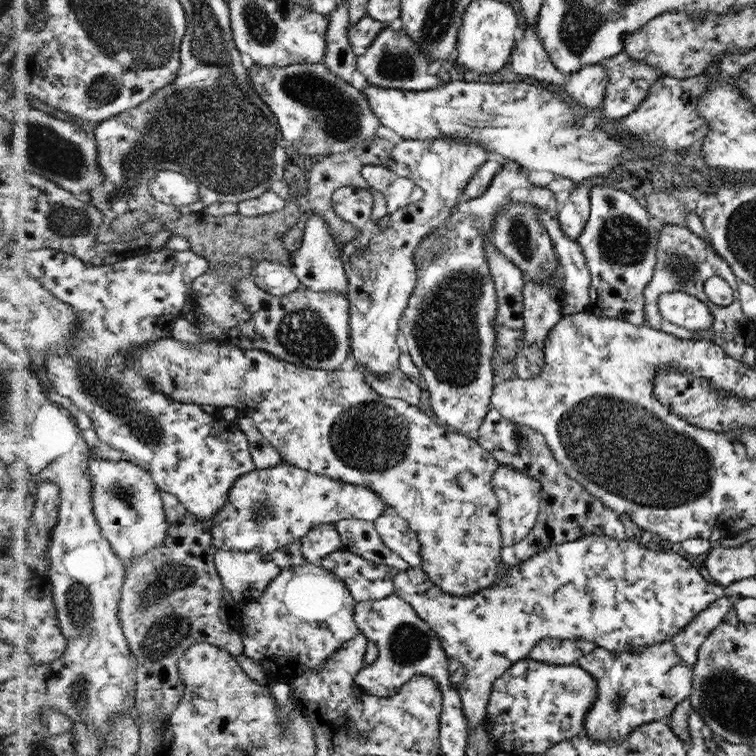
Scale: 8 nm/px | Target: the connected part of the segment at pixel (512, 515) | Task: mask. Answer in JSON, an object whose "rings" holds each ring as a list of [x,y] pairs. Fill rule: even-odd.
{"rings":[[[499,465],[499,469],[494,474],[494,489],[499,499],[499,527],[503,533],[503,546],[515,545],[531,532],[538,520],[542,483],[530,475],[516,471],[516,468]]]}

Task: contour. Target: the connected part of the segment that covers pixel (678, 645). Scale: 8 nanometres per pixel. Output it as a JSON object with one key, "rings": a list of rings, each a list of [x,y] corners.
{"rings":[[[731,596],[731,598],[725,597],[720,598],[719,601],[715,601],[707,609],[704,609],[702,613],[697,615],[682,632],[675,634],[674,638],[672,638],[675,642],[676,654],[688,666],[694,666],[697,661],[697,652],[704,639],[725,620],[726,615],[732,610],[732,606],[734,606],[734,600],[737,598],[740,597]]]}

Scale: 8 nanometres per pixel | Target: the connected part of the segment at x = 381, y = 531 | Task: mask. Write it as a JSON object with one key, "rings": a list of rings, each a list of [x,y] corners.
{"rings":[[[391,509],[372,522],[382,542],[396,554],[399,554],[410,566],[422,564],[422,545],[418,534],[412,530],[409,522]]]}

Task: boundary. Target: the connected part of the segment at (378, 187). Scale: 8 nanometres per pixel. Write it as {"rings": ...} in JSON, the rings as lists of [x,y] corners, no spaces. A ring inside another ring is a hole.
{"rings":[[[363,166],[362,178],[364,186],[383,194],[391,213],[419,202],[425,195],[419,186],[397,175],[388,166]]]}

